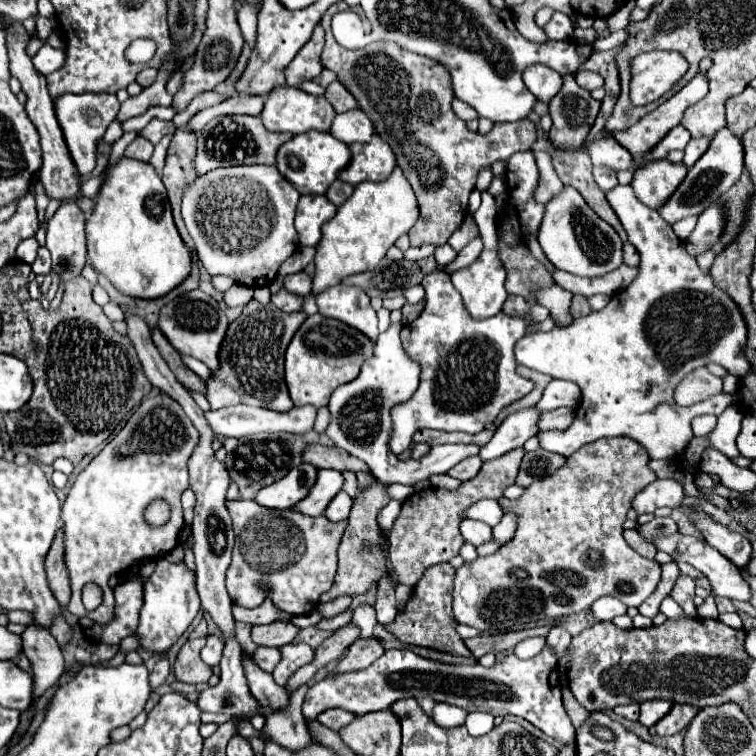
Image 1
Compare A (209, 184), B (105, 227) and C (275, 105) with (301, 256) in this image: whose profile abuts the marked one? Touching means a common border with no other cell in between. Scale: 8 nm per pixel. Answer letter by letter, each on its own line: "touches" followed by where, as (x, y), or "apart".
A: touches (283, 263)
B: apart
C: apart

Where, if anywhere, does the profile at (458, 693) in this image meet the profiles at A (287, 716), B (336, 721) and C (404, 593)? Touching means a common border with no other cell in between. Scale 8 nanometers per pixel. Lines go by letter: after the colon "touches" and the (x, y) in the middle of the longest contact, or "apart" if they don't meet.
A: touches (302, 704)
B: touches (336, 708)
C: apart

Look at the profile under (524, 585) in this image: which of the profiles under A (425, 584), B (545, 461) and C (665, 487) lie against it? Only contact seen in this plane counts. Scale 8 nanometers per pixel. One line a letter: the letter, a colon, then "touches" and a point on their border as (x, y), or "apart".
A: touches (452, 598)
B: touches (547, 475)
C: touches (640, 491)

